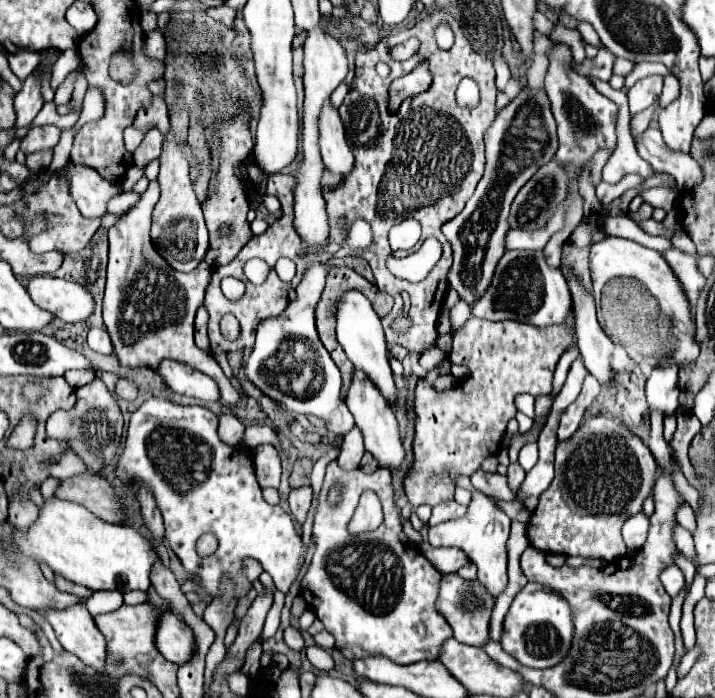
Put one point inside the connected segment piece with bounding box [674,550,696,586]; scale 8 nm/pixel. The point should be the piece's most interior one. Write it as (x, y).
(680, 560)

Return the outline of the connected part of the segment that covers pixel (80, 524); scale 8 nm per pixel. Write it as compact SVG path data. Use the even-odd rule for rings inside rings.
M60 498L46 500L38 520L28 530L12 526L12 536L22 554L46 562L54 572L90 590L148 590L150 572L160 560L154 544L132 526L102 522L90 510Z

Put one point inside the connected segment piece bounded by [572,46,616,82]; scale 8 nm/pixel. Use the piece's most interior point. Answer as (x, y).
(601, 67)

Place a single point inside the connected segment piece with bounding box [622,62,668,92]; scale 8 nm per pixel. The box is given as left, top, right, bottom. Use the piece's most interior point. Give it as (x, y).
(646, 68)

